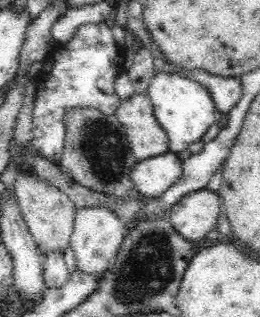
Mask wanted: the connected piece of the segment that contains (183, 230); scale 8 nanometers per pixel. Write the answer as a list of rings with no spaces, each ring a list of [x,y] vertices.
[[[207,186],[184,195],[169,211],[170,225],[185,241],[199,242],[216,227],[222,201]]]

